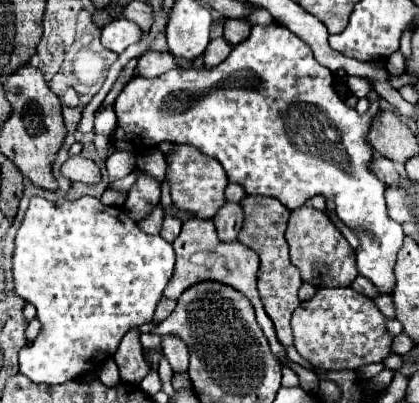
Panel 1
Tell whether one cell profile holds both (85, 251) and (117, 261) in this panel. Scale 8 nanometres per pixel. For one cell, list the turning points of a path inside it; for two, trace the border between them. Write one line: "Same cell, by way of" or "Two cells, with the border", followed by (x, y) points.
Same cell, by way of (94, 252)

